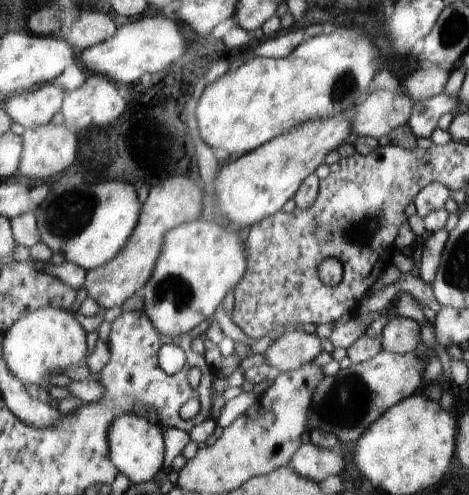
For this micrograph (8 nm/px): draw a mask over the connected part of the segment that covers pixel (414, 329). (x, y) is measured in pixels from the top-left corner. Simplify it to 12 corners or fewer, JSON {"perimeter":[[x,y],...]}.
{"perimeter":[[399,316],[381,333],[384,351],[414,353],[421,341],[419,322]]}

